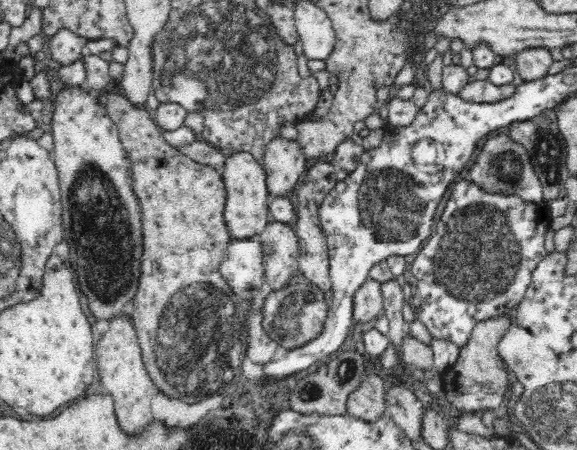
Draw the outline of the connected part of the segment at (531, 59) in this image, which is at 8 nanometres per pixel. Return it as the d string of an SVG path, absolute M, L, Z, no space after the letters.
M529 48L516 53L516 73L520 74L523 82L536 80L548 75L552 62L549 48Z

